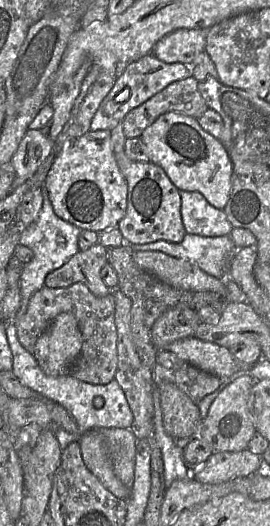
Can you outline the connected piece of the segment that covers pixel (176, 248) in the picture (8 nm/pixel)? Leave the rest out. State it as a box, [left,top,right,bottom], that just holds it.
[127,234,236,279]

